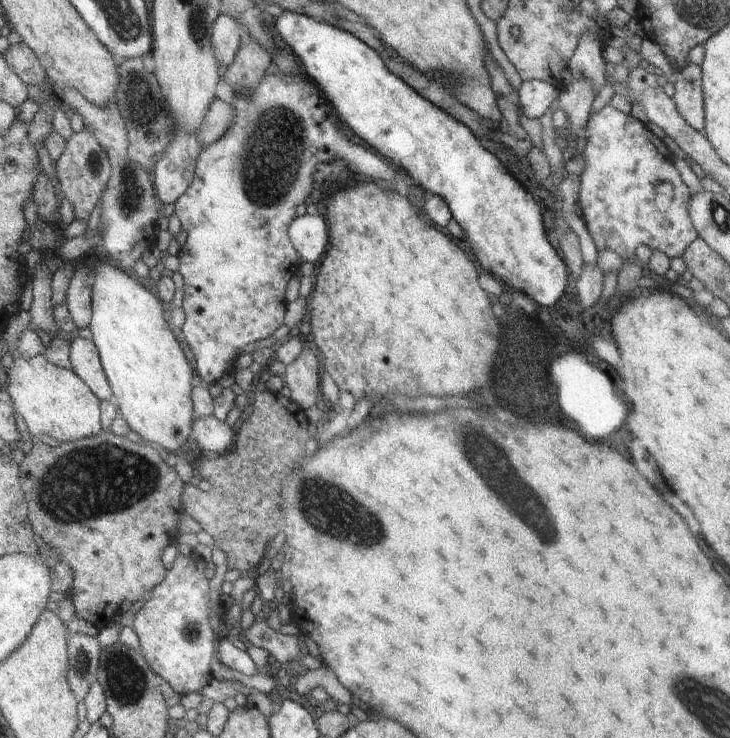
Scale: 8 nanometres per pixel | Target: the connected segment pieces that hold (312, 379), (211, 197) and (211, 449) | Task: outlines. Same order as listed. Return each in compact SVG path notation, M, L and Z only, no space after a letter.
M310 341L306 342L306 347L294 362L286 366L284 374L284 384L291 390L291 400L304 411L311 408L318 398L318 360L314 354L314 346Z
M272 62L270 64L265 80L253 95L253 100L248 101L243 97L236 95L236 100L231 104L235 110L235 120L230 132L224 134L215 144L210 147L204 146L201 155L197 160L196 176L193 184L188 191L174 203L176 211L174 215L180 220L182 228L188 233L188 239L184 248L178 254L180 260L180 274L184 277L184 301L183 309L186 314L184 326L182 326L182 334L188 343L188 346L194 353L194 362L198 377L203 384L208 385L210 382L216 382L224 372L230 370L232 362L236 360L236 356L242 352L242 348L250 342L256 342L260 338L268 338L276 332L276 328L284 322L284 314L286 314L286 284L288 280L298 272L298 256L297 249L294 248L293 241L289 237L290 222L294 220L294 210L306 200L306 196L312 190L312 174L316 170L316 164L328 165L328 162L334 159L344 159L349 165L350 170L359 174L362 178L368 179L370 176L378 176L378 178L388 178L388 164L384 164L374 152L370 152L368 148L350 142L334 124L334 116L330 112L330 108L324 104L324 100L318 94L320 90L316 90L310 82L302 80L301 77L296 78L293 74L285 74L281 72L278 66Z
M214 417L199 419L195 423L194 433L200 449L209 455L222 454L234 443L236 428Z

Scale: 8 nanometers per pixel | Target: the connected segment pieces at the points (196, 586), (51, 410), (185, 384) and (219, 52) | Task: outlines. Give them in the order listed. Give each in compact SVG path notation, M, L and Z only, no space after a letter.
M192 552L188 558L182 554L178 555L165 580L154 588L150 598L144 601L144 605L130 621L141 645L141 656L148 662L150 669L163 682L170 684L172 690L181 696L192 692L200 693L200 690L207 686L208 680L210 680L210 662L212 662L212 654L214 654L216 634L214 634L211 624L210 582L204 576L206 567L204 560L196 552Z
M15 354L14 363L15 366L8 370L9 380L12 380L12 382L8 382L7 387L16 403L16 408L35 436L47 434L62 444L73 443L88 438L88 436L94 436L102 430L102 426L100 426L101 406L98 406L96 394L70 368L58 367L42 354L34 357Z
M104 261L95 268L92 302L93 344L100 354L118 413L144 443L166 454L176 454L188 440L194 422L194 368L190 368L178 340L168 328L160 300L126 276L124 270Z
M220 14L214 22L212 44L217 60L226 68L233 64L240 46L242 28L234 17Z

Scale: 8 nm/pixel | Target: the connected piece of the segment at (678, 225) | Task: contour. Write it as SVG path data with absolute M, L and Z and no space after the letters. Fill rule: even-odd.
M609 104L589 117L585 131L588 143L584 146L582 156L585 158L586 167L579 176L578 204L597 250L614 250L622 260L635 258L638 246L648 246L652 251L660 250L670 260L682 256L688 245L697 238L697 230L690 220L690 190L680 180L678 170L668 158L670 152L664 142L660 137L656 138L640 120L632 118L630 113L624 114ZM662 182L668 182L674 192L670 207L665 211L654 206L658 184Z

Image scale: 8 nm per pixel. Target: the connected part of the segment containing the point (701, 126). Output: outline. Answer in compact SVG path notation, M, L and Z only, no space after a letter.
M691 63L686 69L678 72L675 88L674 101L676 102L678 113L697 132L705 130L700 66Z

